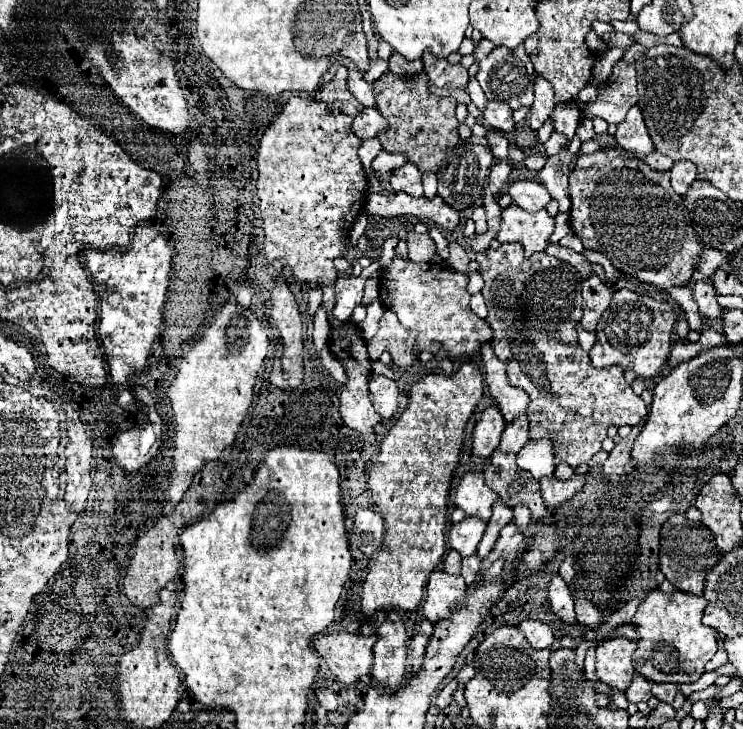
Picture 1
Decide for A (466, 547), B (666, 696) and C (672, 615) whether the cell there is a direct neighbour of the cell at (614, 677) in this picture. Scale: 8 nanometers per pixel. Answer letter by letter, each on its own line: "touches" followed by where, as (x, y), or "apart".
A: apart
B: apart
C: touches (634, 649)

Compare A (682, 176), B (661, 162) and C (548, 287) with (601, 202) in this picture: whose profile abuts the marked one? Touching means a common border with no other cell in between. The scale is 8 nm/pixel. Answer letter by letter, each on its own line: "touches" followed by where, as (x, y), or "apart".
A: touches (671, 186)
B: touches (653, 168)
C: apart

